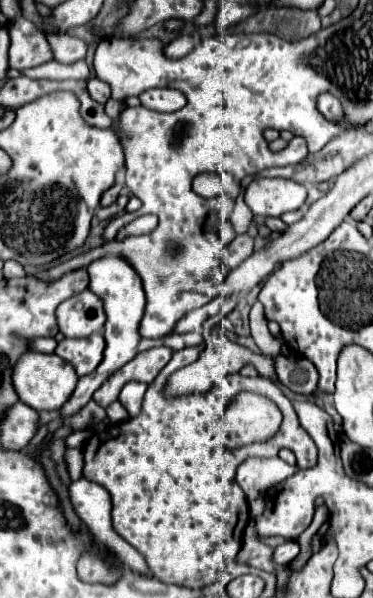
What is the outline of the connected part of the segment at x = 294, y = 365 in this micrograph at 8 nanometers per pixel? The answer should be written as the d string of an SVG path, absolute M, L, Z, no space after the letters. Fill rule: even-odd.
M278 355L276 373L278 373L278 381L294 393L312 395L318 387L318 371L314 369L314 363L308 361L306 357Z

